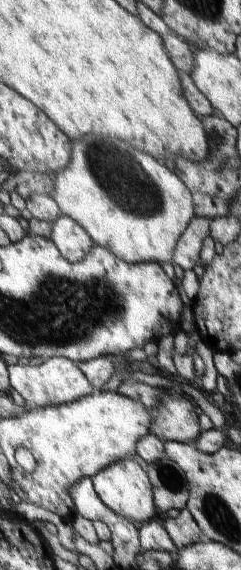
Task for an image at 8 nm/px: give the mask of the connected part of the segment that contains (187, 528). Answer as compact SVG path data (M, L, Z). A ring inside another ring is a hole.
M185 506L179 510L177 518L163 516L161 524L165 526L165 530L167 530L169 538L173 540L173 544L177 546L177 550L181 550L185 546L191 546L191 544L197 544L199 540L203 540L199 526L195 524L195 520L191 518L191 514L189 514L189 510Z

